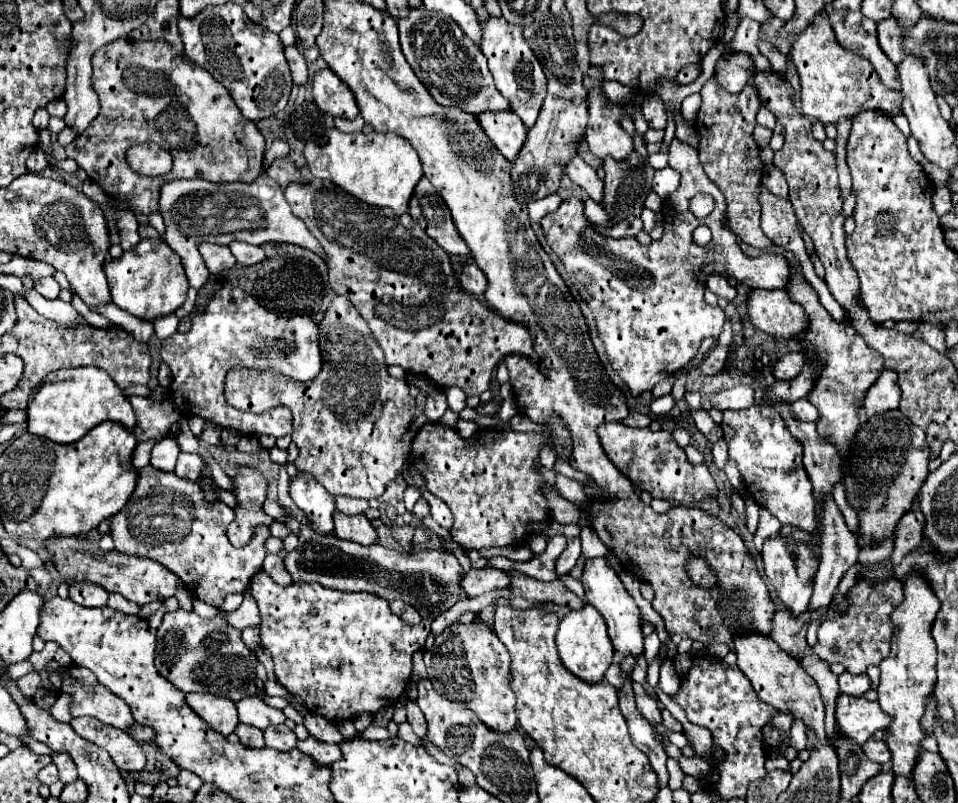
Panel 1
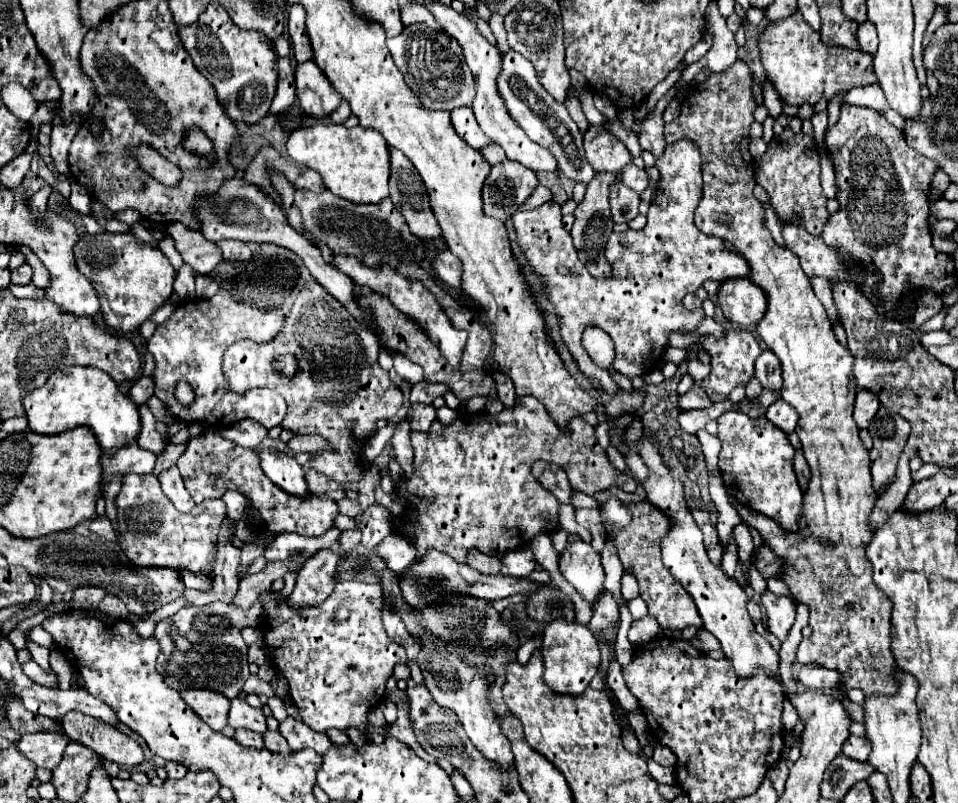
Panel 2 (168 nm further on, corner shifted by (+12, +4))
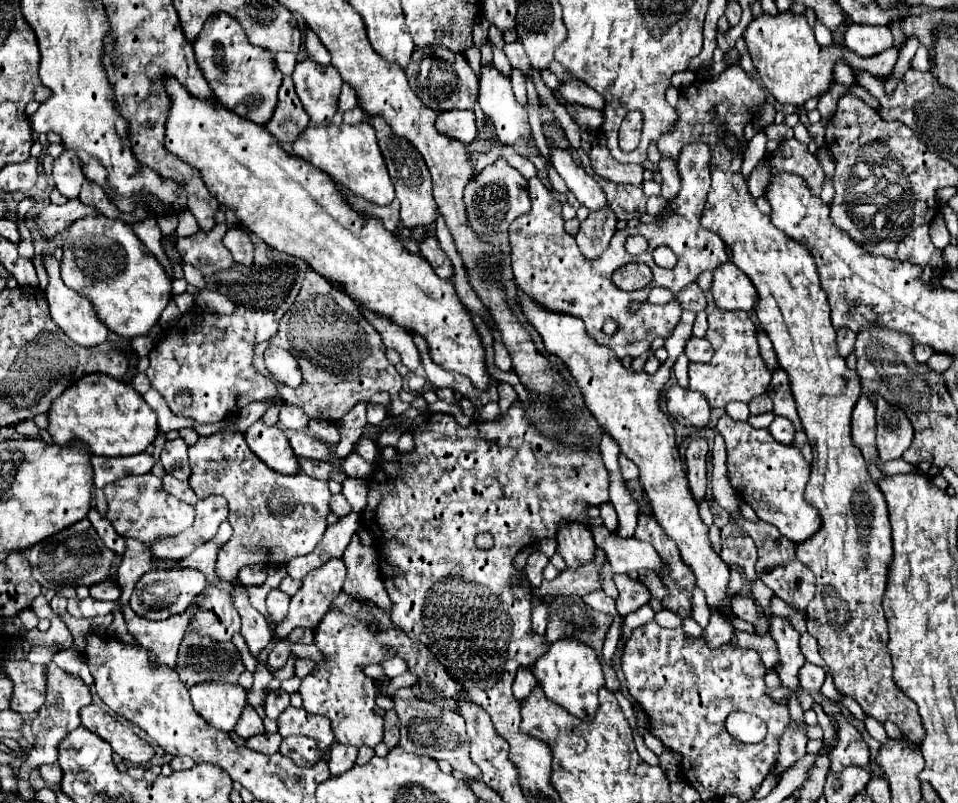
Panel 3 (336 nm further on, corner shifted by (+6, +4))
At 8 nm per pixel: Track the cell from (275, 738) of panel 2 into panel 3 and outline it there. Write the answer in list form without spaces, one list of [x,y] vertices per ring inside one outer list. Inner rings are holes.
[[[288,736],[280,744],[280,754],[290,756],[296,766],[314,766],[326,758],[326,752],[318,748],[318,742],[308,736]]]

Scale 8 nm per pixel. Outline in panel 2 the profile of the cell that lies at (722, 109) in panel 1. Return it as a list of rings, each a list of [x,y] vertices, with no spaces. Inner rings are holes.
[[[734,62],[728,70],[724,70],[724,72],[720,72],[720,74],[710,74],[704,82],[696,84],[696,88],[692,90],[692,94],[690,94],[690,96],[686,98],[686,102],[682,104],[680,116],[678,116],[674,122],[670,122],[670,124],[664,126],[666,142],[676,142],[676,140],[688,138],[688,140],[692,140],[694,144],[698,144],[698,148],[700,148],[700,156],[702,156],[702,178],[704,178],[704,196],[702,196],[702,202],[700,202],[700,206],[696,208],[696,216],[694,216],[694,222],[696,222],[698,230],[702,230],[704,234],[712,234],[712,236],[718,236],[718,238],[730,242],[730,244],[734,246],[734,250],[740,252],[740,254],[748,260],[748,264],[752,266],[752,278],[750,278],[750,280],[752,280],[756,286],[762,286],[762,290],[768,294],[768,310],[766,310],[766,316],[758,322],[758,328],[756,328],[756,330],[758,330],[758,336],[764,340],[764,344],[780,358],[782,378],[784,378],[782,398],[784,398],[792,408],[796,408],[796,412],[800,414],[800,420],[798,420],[798,426],[796,426],[796,434],[798,434],[798,438],[800,438],[800,442],[802,442],[802,452],[804,452],[804,458],[808,460],[808,466],[810,466],[810,472],[812,472],[810,484],[808,484],[808,494],[804,494],[804,510],[802,510],[802,518],[800,518],[800,528],[798,528],[798,532],[796,532],[796,536],[800,536],[802,540],[766,540],[766,516],[762,516],[762,514],[752,514],[746,506],[740,506],[736,500],[730,500],[730,502],[732,502],[734,508],[742,514],[742,518],[748,522],[748,526],[754,526],[754,528],[760,532],[762,540],[764,540],[768,546],[772,546],[772,552],[774,552],[778,558],[784,560],[784,566],[782,566],[782,570],[780,570],[780,578],[782,578],[784,584],[790,588],[792,596],[794,596],[798,602],[804,602],[804,604],[810,606],[812,636],[810,636],[808,642],[800,642],[798,654],[796,654],[798,658],[796,658],[796,660],[798,660],[800,664],[816,662],[816,664],[820,664],[820,666],[824,666],[824,668],[840,670],[840,672],[844,674],[844,682],[848,682],[848,686],[844,686],[844,690],[860,688],[866,696],[868,696],[868,694],[892,694],[894,688],[896,688],[896,686],[894,686],[894,680],[892,680],[892,672],[896,670],[896,666],[894,666],[894,658],[892,658],[892,650],[890,650],[890,640],[892,640],[892,638],[890,638],[892,600],[890,600],[884,592],[880,592],[878,586],[874,584],[872,564],[868,562],[868,558],[866,558],[866,554],[864,554],[864,546],[872,540],[872,530],[868,528],[868,518],[870,518],[870,512],[872,512],[872,508],[874,508],[874,502],[876,502],[878,494],[876,494],[876,490],[872,488],[868,450],[862,446],[862,440],[858,438],[858,426],[856,426],[856,422],[854,422],[854,418],[852,418],[852,404],[854,404],[854,396],[856,396],[856,380],[854,380],[854,374],[852,374],[854,356],[852,356],[852,352],[850,352],[846,346],[842,346],[842,344],[836,340],[836,336],[834,336],[834,332],[832,332],[832,324],[830,324],[830,320],[828,320],[828,314],[826,314],[824,306],[820,304],[820,300],[814,296],[812,286],[810,286],[810,280],[808,280],[808,276],[804,274],[804,270],[800,268],[798,258],[796,258],[788,248],[776,246],[776,242],[772,242],[772,236],[768,234],[768,230],[764,230],[764,224],[762,224],[762,218],[764,218],[762,210],[764,210],[764,208],[762,208],[762,204],[760,204],[760,202],[754,198],[754,194],[752,194],[752,188],[754,188],[756,180],[754,180],[754,160],[752,160],[752,156],[750,156],[750,152],[748,152],[748,144],[750,144],[748,128],[750,128],[750,124],[754,122],[754,116],[752,116],[754,108],[756,108],[756,102],[754,102],[754,98],[752,98],[750,68],[748,68],[744,62]],[[826,542],[834,544],[834,548],[828,548]],[[848,578],[850,578],[850,580],[848,580]]]

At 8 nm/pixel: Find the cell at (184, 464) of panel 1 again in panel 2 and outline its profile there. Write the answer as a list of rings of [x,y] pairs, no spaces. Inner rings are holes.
[[[170,466],[168,470],[164,470],[160,476],[158,476],[160,484],[162,484],[162,490],[164,494],[172,500],[172,504],[180,510],[180,512],[188,512],[194,508],[194,502],[192,502],[192,496],[188,494],[186,486],[184,486],[184,480],[178,472],[176,466]]]

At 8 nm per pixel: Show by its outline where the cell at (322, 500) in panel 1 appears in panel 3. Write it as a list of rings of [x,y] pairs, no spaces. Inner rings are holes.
[[[258,420],[244,432],[244,436],[248,448],[270,468],[280,474],[298,472],[298,460],[284,430],[276,426],[266,426],[262,420]]]

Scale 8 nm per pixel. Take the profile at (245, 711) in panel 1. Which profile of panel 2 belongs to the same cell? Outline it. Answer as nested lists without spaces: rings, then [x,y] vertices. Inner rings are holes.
[[[234,698],[228,712],[228,724],[232,728],[248,728],[262,734],[266,730],[266,716],[260,708],[252,708],[246,700]]]

